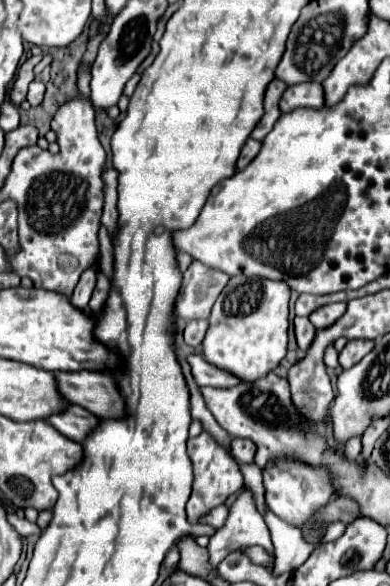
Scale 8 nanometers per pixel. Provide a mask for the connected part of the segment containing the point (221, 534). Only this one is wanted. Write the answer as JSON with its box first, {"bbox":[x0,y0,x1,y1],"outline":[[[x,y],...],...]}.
{"bbox":[207,489,273,569],"outline":[[[245,489],[239,499],[231,505],[231,513],[227,523],[217,529],[211,537],[207,551],[209,551],[209,565],[215,569],[231,551],[241,545],[261,545],[273,557],[273,543],[269,537],[269,529],[253,505],[253,497],[249,489]]]}

